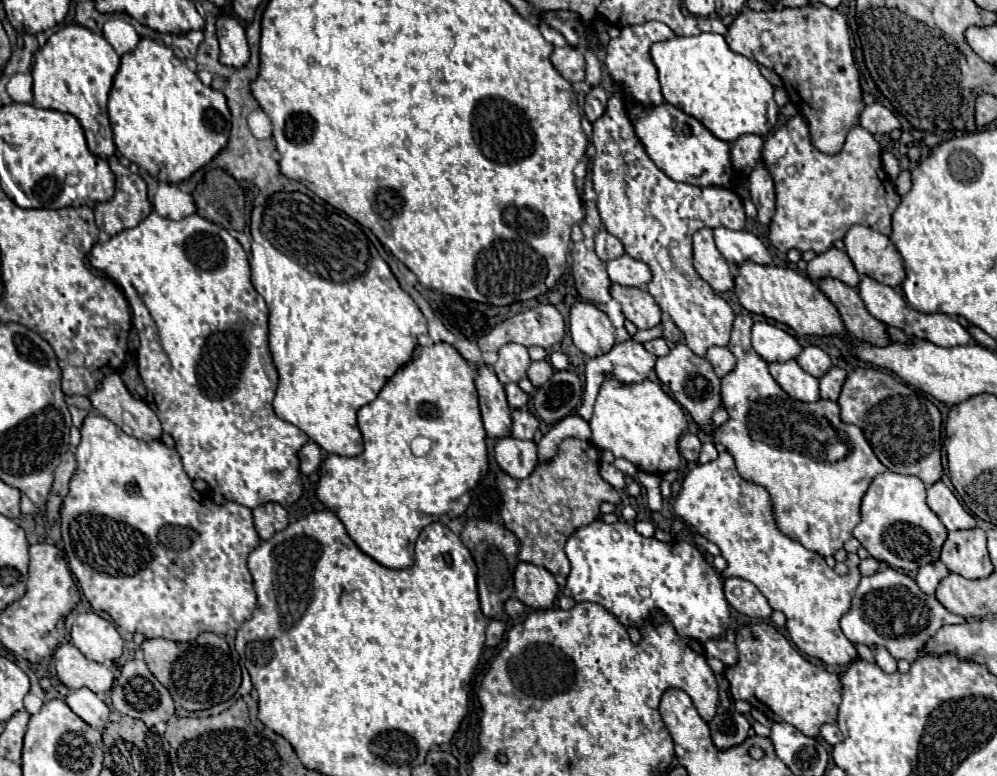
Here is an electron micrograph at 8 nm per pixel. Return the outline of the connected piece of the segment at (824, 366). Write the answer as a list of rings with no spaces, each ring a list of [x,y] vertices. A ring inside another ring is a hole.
[[[818,346],[804,348],[802,354],[796,358],[796,362],[800,364],[802,370],[812,374],[814,378],[822,378],[830,370],[830,366],[832,366],[830,356],[822,348],[818,348]]]

